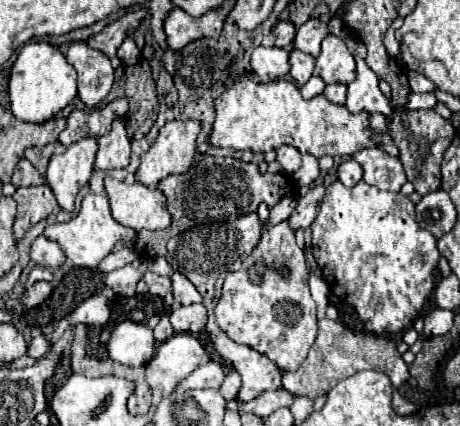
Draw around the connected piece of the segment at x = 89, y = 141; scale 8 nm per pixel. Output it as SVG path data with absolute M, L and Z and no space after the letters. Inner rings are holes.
M85 137L67 147L65 153L51 157L45 177L63 211L73 211L79 189L89 181L93 173L95 153L97 139Z

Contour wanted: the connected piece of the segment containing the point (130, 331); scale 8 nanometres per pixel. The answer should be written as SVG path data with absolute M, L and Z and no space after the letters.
M123 321L113 329L107 349L113 361L131 367L145 365L151 361L155 351L153 329L149 329L145 323Z

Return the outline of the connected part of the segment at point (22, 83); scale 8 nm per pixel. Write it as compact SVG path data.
M27 43L19 51L9 77L9 99L11 113L19 121L45 123L53 119L61 109L65 109L71 99L77 97L77 75L67 63L65 55L49 43Z

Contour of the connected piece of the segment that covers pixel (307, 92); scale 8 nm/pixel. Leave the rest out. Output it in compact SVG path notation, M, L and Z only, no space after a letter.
M311 77L311 79L301 87L301 95L303 95L305 99L311 99L311 97L315 97L315 95L321 95L323 89L325 89L323 79L321 79L321 77Z

